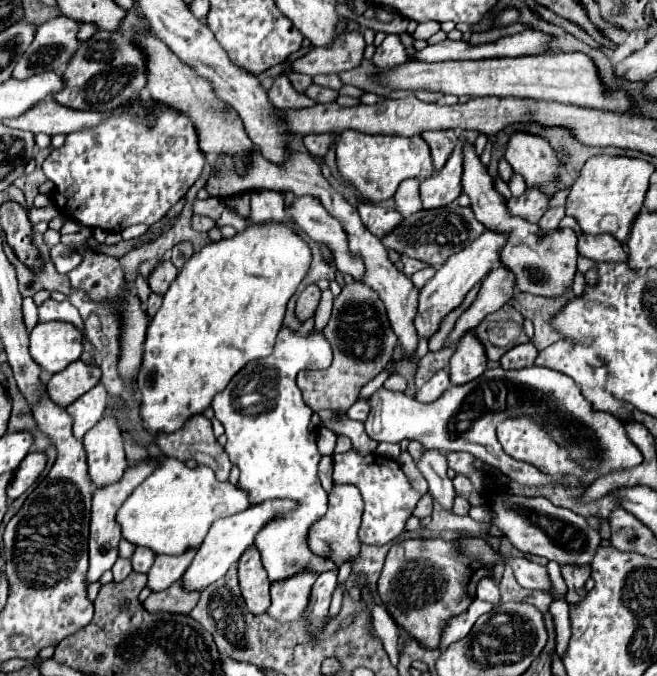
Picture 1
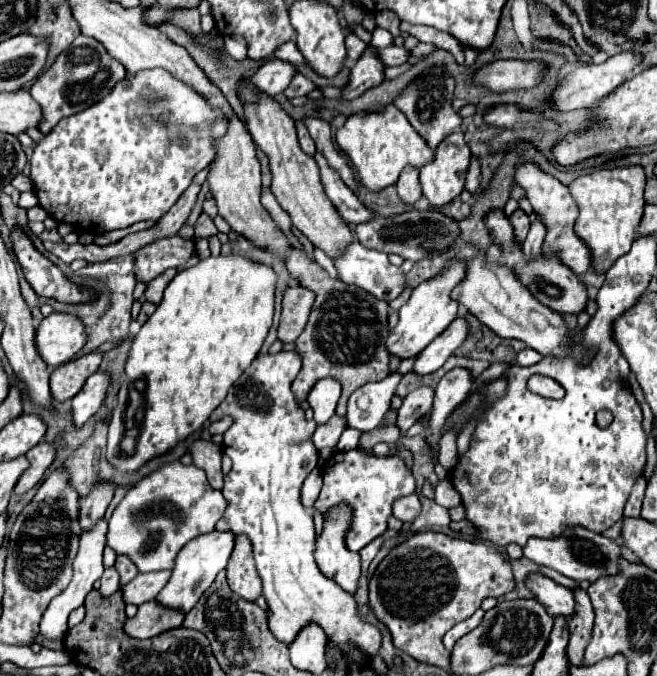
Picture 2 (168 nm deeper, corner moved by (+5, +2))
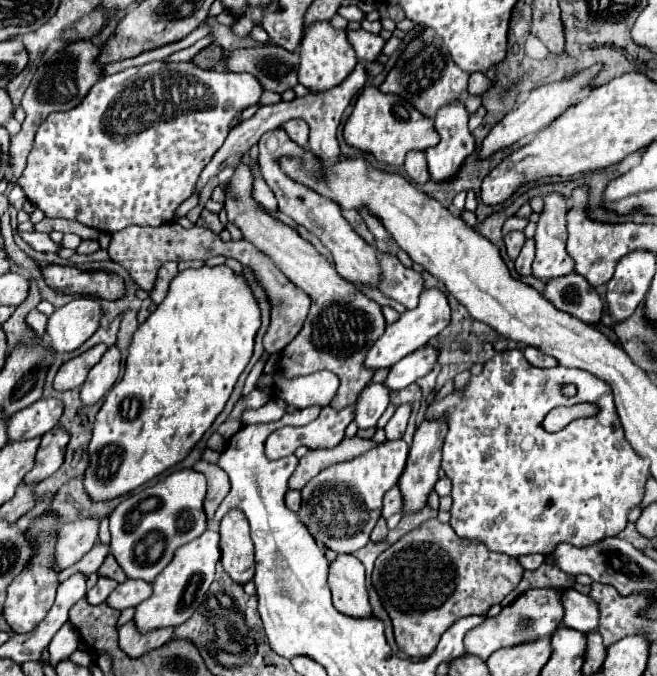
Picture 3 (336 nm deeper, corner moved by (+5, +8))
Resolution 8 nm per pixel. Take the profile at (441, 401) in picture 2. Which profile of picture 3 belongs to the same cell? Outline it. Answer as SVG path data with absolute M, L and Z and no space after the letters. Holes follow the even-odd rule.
M424 421L414 433L414 441L410 445L408 461L404 467L404 475L400 475L400 493L404 499L404 513L414 513L420 511L428 503L428 495L434 489L434 483L438 481L438 469L440 469L440 459L442 459L442 445L444 445L444 421Z

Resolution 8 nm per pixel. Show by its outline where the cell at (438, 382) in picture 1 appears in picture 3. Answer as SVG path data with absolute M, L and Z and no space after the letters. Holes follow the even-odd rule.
M400 405L394 413L394 417L388 421L388 425L384 427L386 431L386 439L392 441L392 439L400 439L404 435L404 429L406 429L406 423L408 423L408 417L410 417L410 405Z

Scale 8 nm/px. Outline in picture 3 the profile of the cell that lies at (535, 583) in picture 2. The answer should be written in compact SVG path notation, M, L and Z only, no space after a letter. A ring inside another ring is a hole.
M568 589L562 595L564 603L564 627L576 629L580 633L598 631L598 605L590 595L578 593L576 589Z

